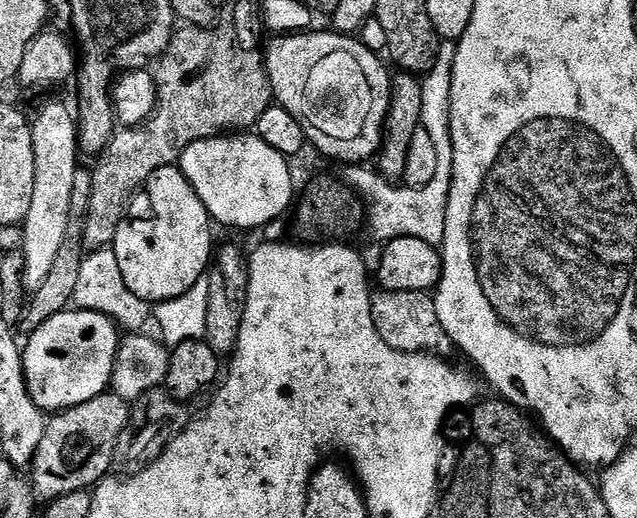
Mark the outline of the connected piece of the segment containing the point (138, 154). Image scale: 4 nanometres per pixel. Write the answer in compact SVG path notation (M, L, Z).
M183 26L175 30L168 49L157 60L156 86L158 103L144 122L136 127L119 130L106 150L101 152L98 168L93 168L92 182L88 192L90 204L86 207L82 224L82 246L87 252L106 249L113 244L118 227L127 218L126 206L134 194L141 192L156 169L179 162L182 150L201 139L216 139L227 133L238 133L257 124L261 115L271 110L274 91L266 76L264 55L250 55L235 43L235 34L229 26L208 27Z

